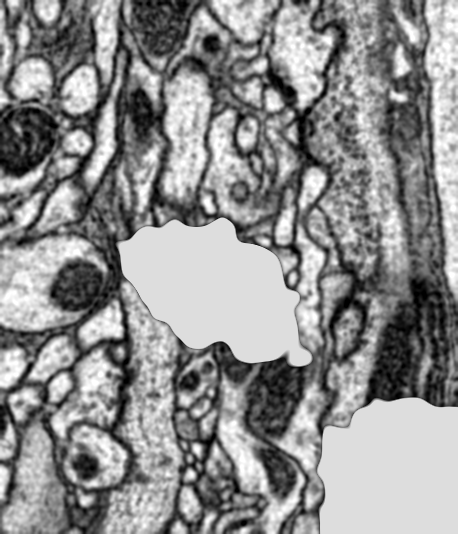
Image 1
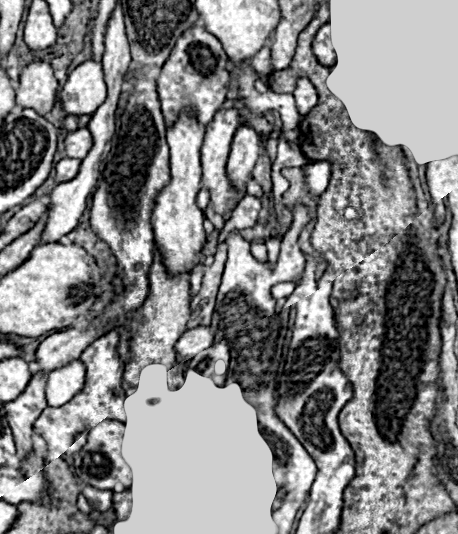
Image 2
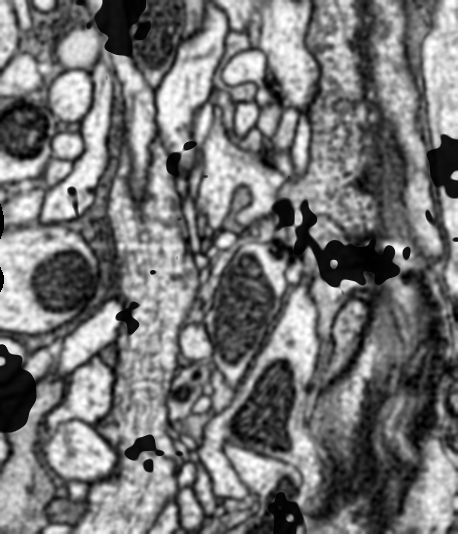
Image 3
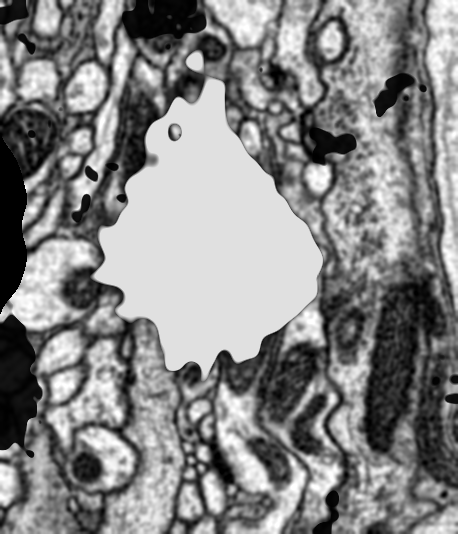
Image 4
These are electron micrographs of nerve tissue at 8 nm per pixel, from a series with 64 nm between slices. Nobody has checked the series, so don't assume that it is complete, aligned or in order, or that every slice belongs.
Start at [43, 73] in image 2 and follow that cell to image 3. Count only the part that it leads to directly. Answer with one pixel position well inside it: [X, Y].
[20, 78]

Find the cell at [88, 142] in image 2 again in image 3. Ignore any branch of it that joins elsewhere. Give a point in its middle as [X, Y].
[68, 146]

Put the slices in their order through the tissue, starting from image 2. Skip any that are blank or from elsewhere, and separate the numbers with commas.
2, 4, 1, 3

